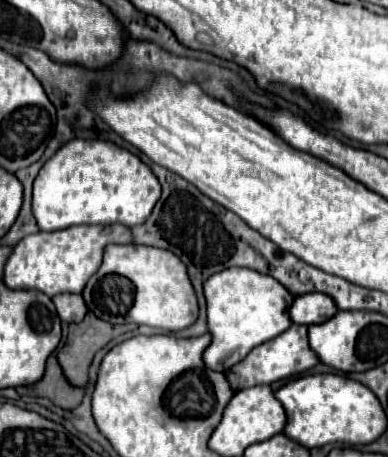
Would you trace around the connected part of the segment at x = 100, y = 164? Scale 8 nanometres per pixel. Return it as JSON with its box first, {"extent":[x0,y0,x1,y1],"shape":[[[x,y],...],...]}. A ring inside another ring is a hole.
{"extent":[33,140,161,232],"shape":[[[69,140],[39,170],[33,182],[35,220],[43,232],[69,228],[75,224],[143,224],[161,186],[147,164],[135,154],[105,140]]]}

